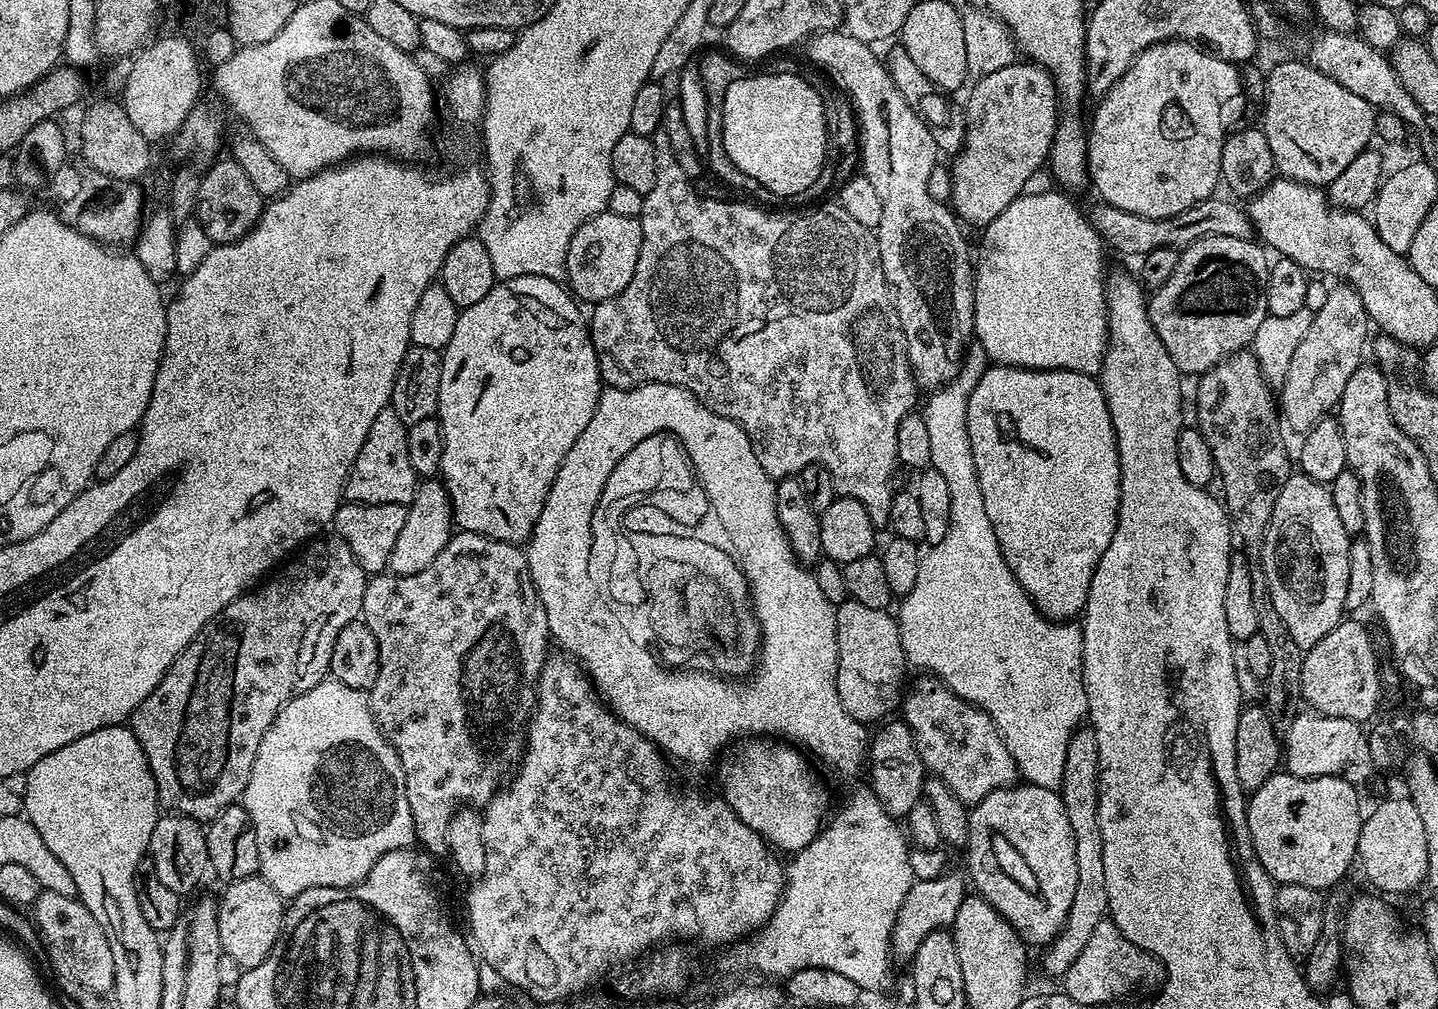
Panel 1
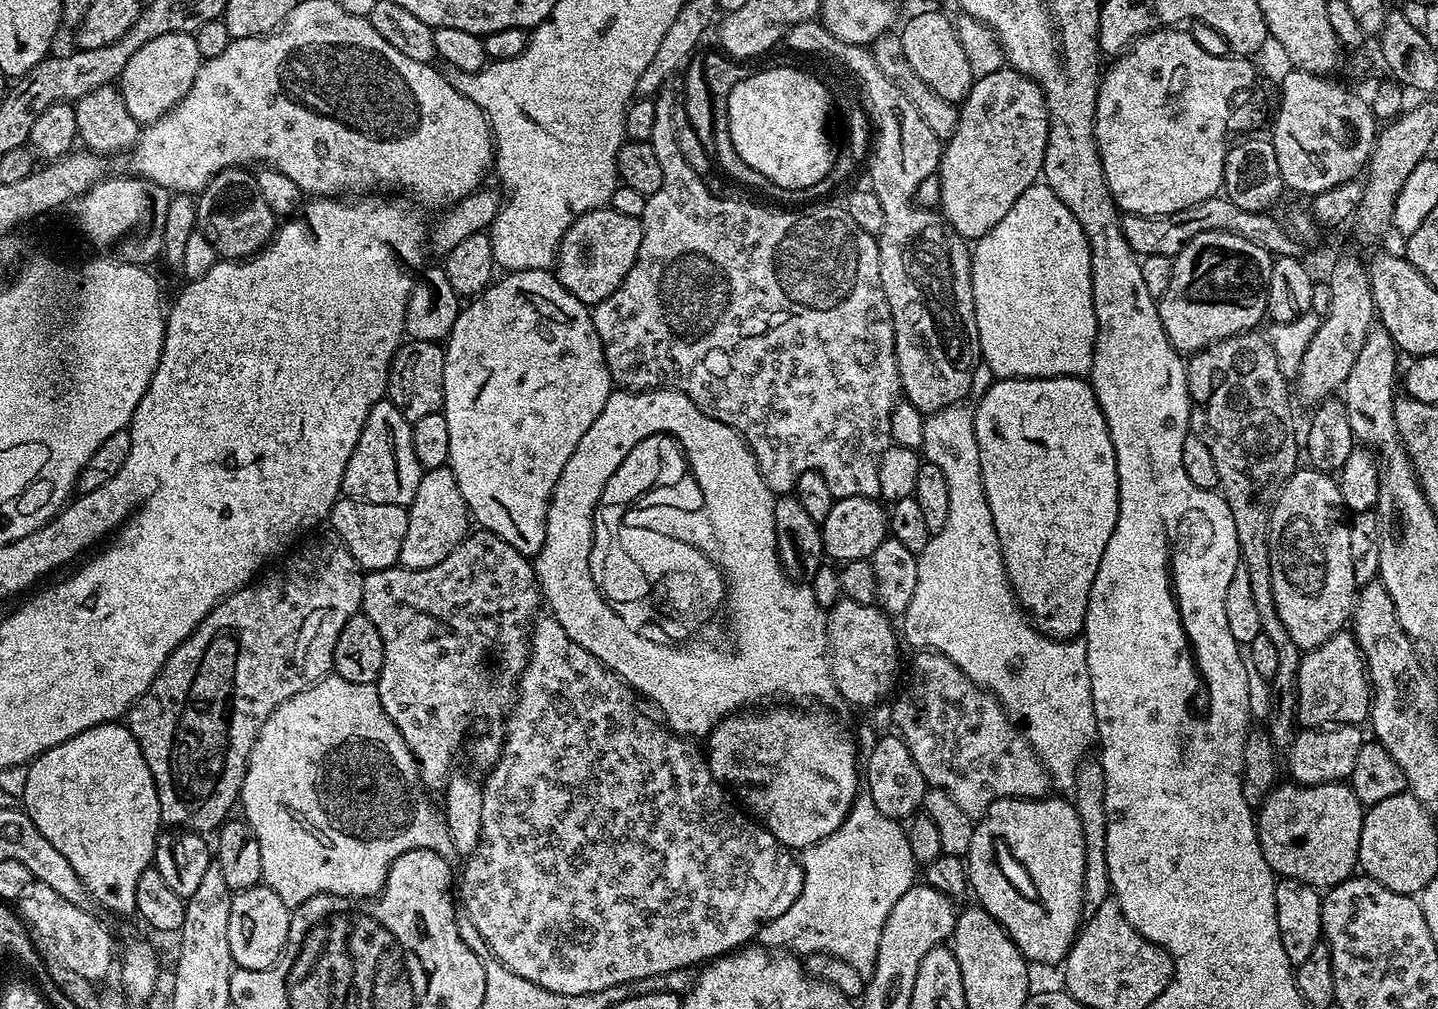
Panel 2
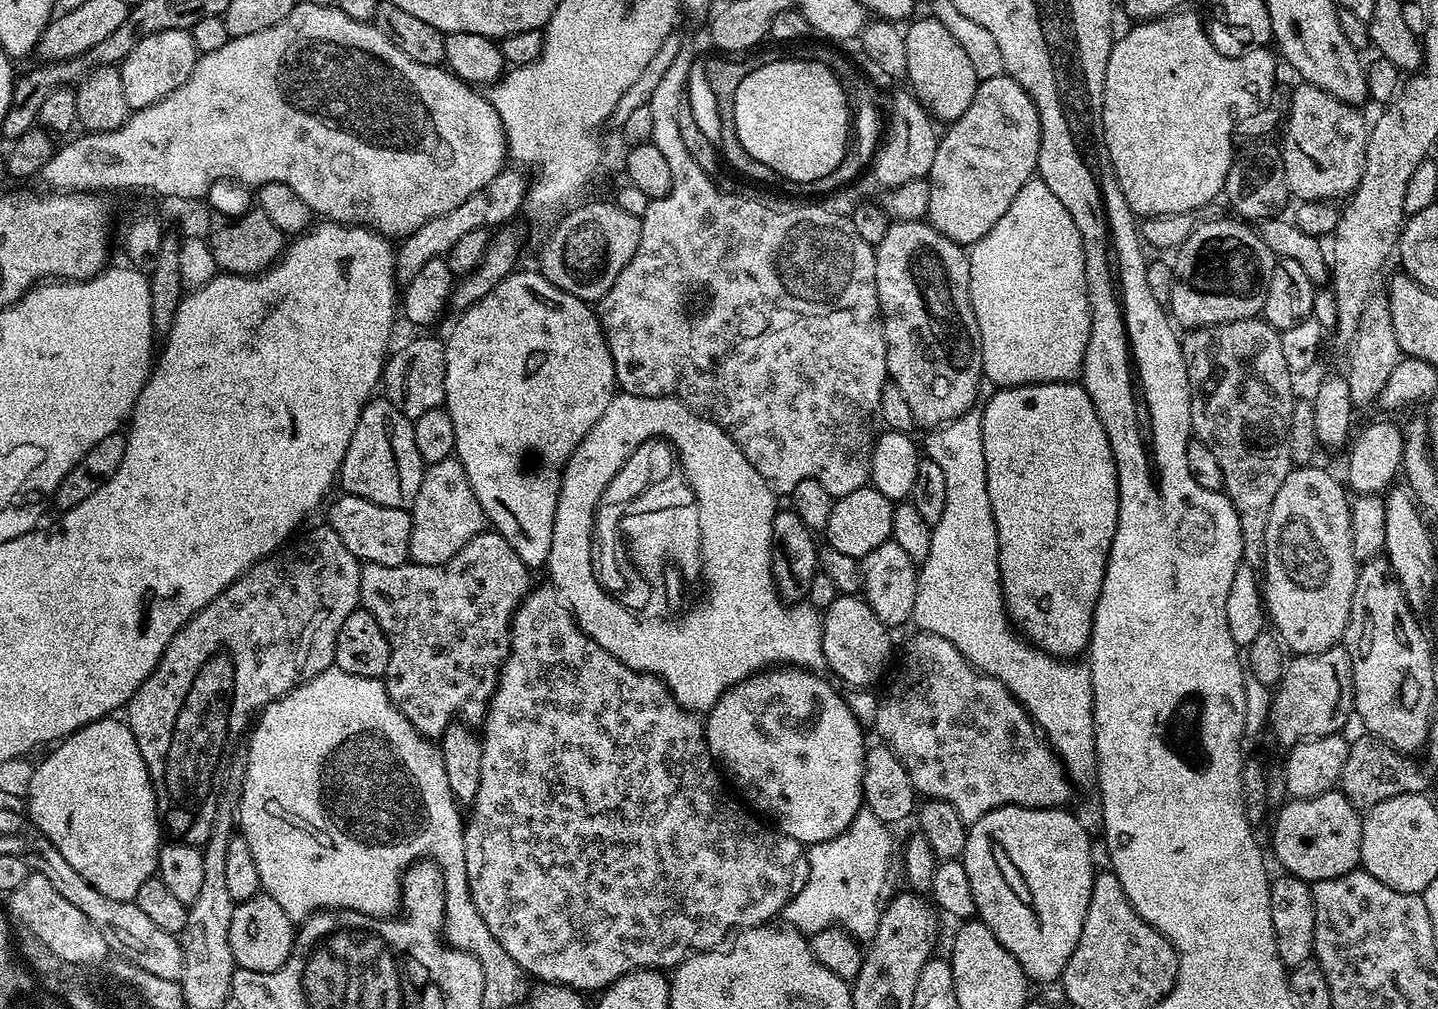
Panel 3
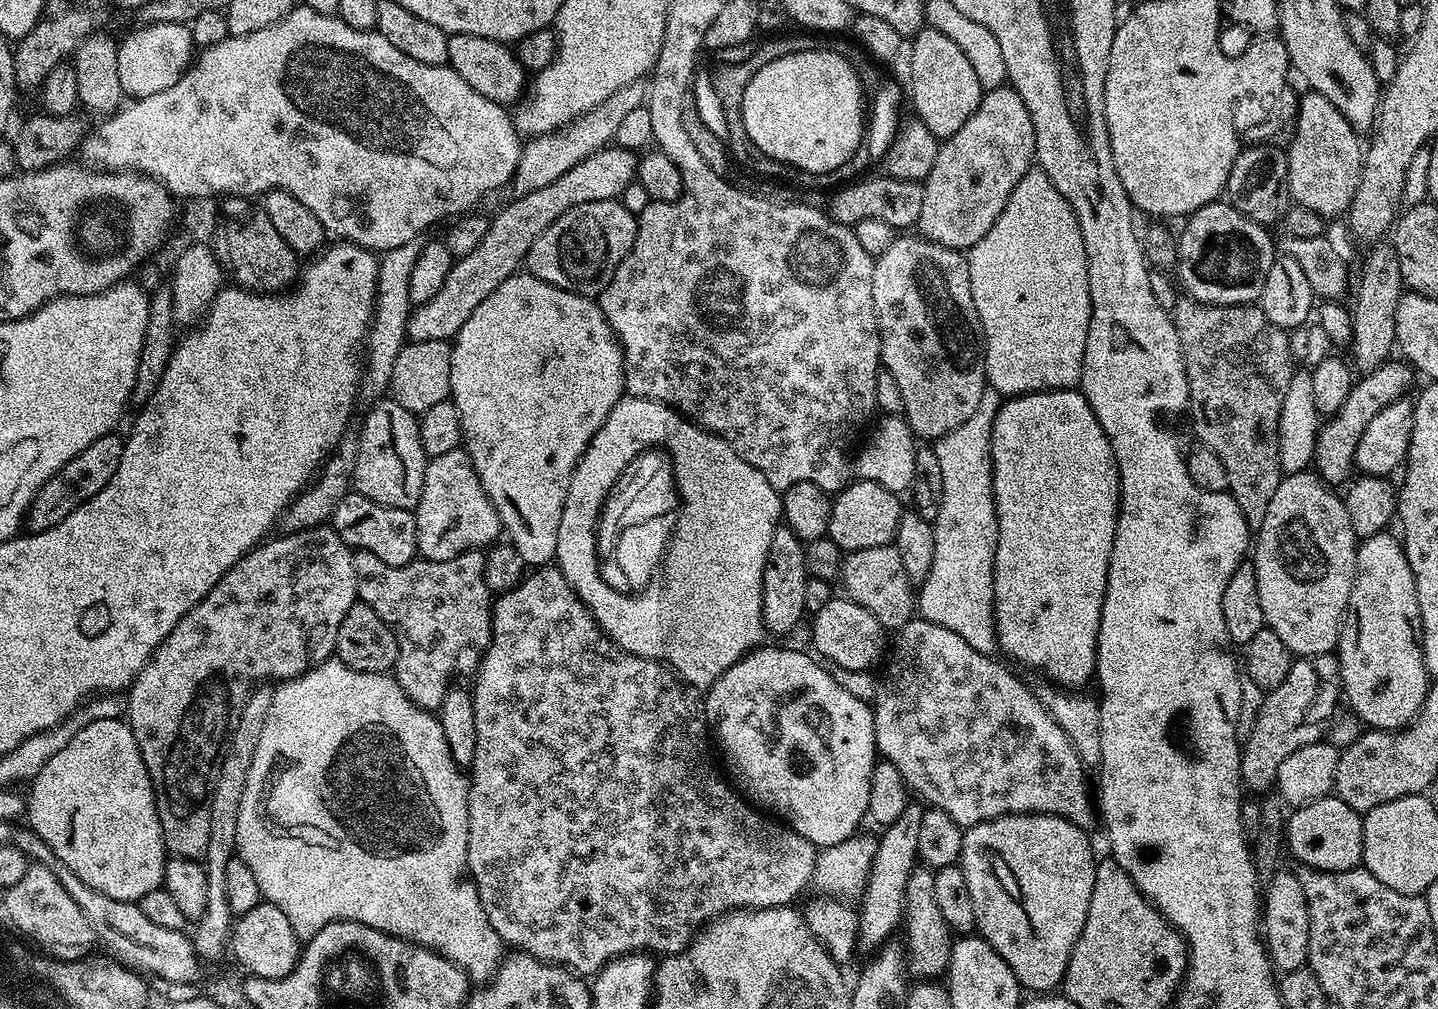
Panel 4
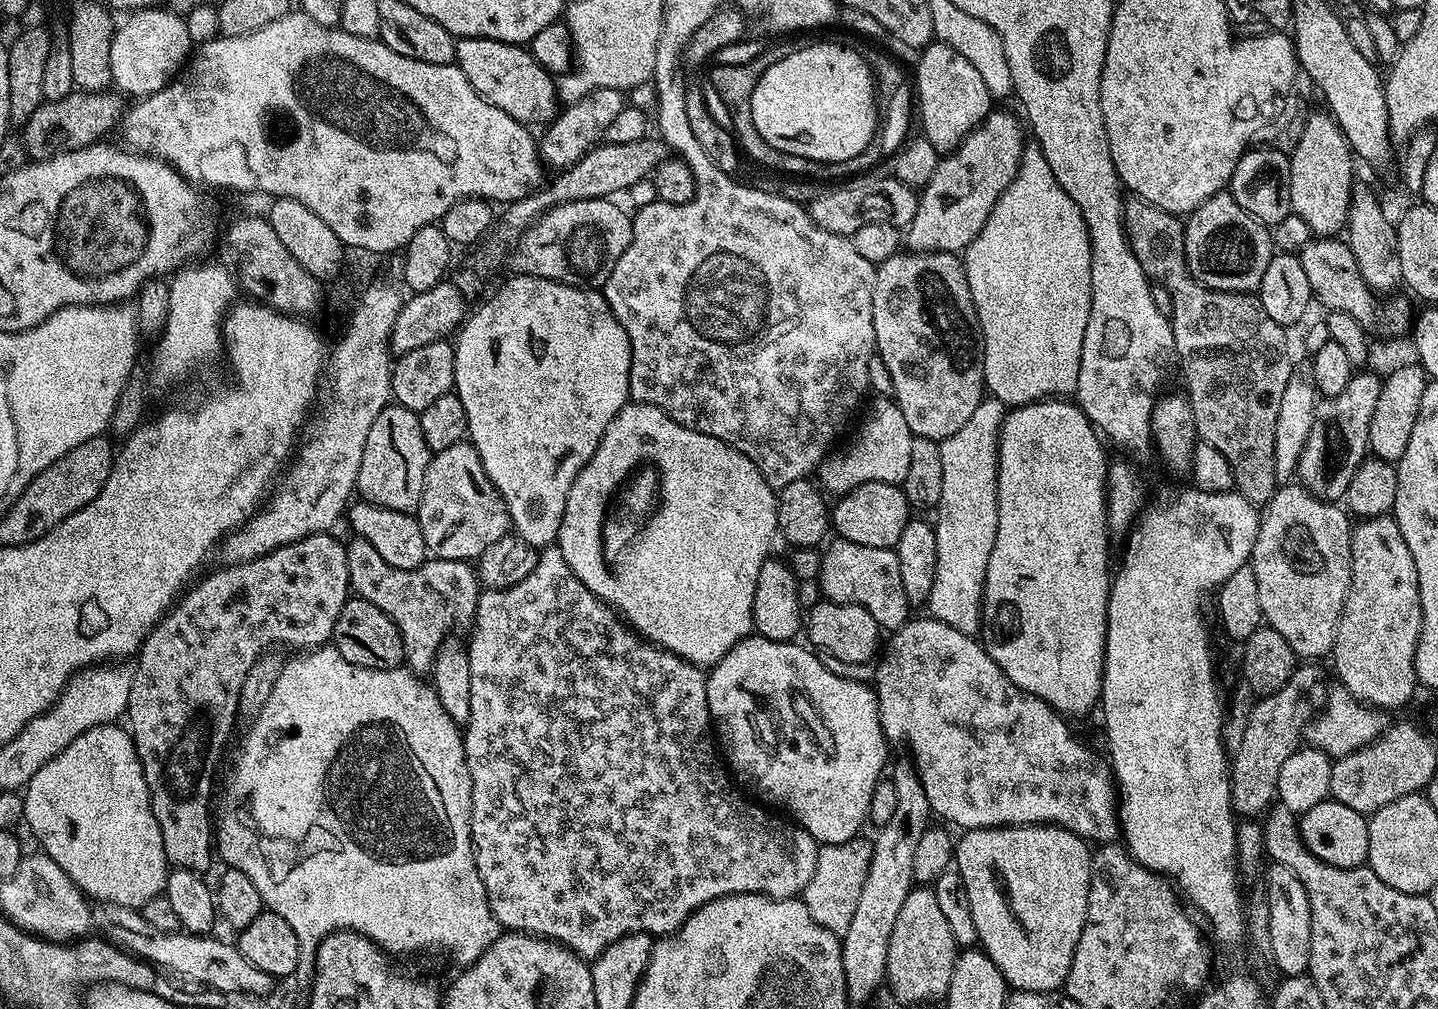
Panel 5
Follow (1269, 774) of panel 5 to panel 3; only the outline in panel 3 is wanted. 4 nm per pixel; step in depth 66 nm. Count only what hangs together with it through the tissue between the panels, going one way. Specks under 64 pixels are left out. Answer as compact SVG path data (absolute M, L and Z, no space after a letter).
M1342 646L1327 648L1318 654L1305 656L1293 655L1284 665L1284 676L1275 685L1276 697L1272 700L1272 709L1268 712L1268 720L1272 723L1272 736L1284 750L1300 743L1301 740L1313 740L1319 736L1335 736L1343 733L1348 719L1353 719L1352 703L1352 667L1348 652Z

